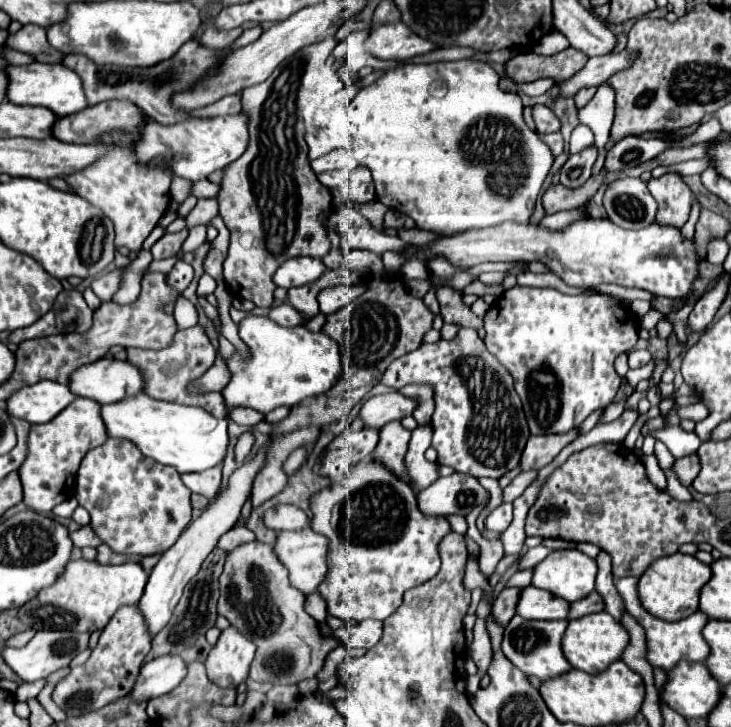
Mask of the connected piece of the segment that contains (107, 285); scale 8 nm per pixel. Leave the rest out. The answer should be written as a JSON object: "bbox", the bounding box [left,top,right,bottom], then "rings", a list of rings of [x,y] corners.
{"bbox":[90,270,120,300],"rings":[[[120,270],[102,274],[102,276],[94,278],[94,282],[90,284],[90,288],[94,290],[94,294],[100,300],[110,300],[114,296],[114,292],[118,290],[118,286],[120,286]]]}

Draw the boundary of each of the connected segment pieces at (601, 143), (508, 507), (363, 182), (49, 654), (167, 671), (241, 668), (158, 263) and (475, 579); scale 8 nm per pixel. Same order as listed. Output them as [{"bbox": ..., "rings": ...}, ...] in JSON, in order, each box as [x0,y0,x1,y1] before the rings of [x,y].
[{"bbox":[578,84,614,174],"rings":[[[606,84],[600,86],[596,96],[584,108],[578,110],[578,120],[586,124],[596,136],[596,146],[600,150],[600,156],[594,164],[594,174],[598,174],[604,164],[604,156],[606,156],[604,146],[608,144],[610,126],[614,120],[614,90],[606,88]]]},{"bbox":[484,502,512,532],"rings":[[[504,502],[502,506],[498,506],[486,520],[484,526],[488,530],[496,530],[496,532],[504,532],[512,522],[512,504]]]},{"bbox":[350,166,374,204],"rings":[[[358,166],[352,172],[352,178],[350,178],[350,198],[356,204],[374,200],[374,182],[372,182],[372,176],[370,176],[368,168]]]},{"bbox":[2,630,90,682],"rings":[[[40,630],[40,632],[34,634],[34,638],[26,646],[22,646],[22,648],[4,648],[2,658],[24,682],[32,682],[32,680],[46,678],[52,672],[68,666],[70,660],[76,654],[80,654],[84,648],[88,648],[88,638],[90,638],[90,634],[80,634],[80,632]]]},{"bbox":[132,656,186,704],"rings":[[[160,656],[140,668],[138,680],[132,688],[132,702],[142,704],[150,698],[172,692],[186,676],[186,662],[180,656]]]},{"bbox":[206,626,254,688],"rings":[[[234,626],[222,630],[216,646],[206,658],[206,670],[214,684],[236,688],[248,678],[248,666],[254,658],[254,644]]]},{"bbox":[146,255,179,272],"rings":[[[178,255],[172,256],[172,258],[166,258],[166,260],[154,260],[150,266],[148,266],[148,270],[146,272],[150,272],[150,268],[154,268],[154,272],[158,270],[158,272],[170,272],[172,270],[172,266],[176,264],[176,260],[179,259]]]},{"bbox":[464,562,493,602],"rings":[[[478,562],[468,564],[466,566],[466,574],[464,574],[464,588],[466,590],[474,590],[474,588],[482,588],[490,596],[490,602],[493,601],[493,588],[488,584],[488,581],[478,570]]]}]

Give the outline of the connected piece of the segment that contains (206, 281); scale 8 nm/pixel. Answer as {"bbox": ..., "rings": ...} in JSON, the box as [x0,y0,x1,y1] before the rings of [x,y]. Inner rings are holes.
{"bbox":[198,274,216,296],"rings":[[[204,274],[202,278],[200,278],[200,282],[198,282],[198,296],[208,296],[208,294],[214,294],[214,290],[216,290],[216,280],[212,278],[212,276],[208,276],[208,274]]]}

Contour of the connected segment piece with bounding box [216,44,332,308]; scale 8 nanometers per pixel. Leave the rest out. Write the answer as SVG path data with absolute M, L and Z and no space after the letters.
M316 44L316 50L312 50L312 46L306 46L302 50L298 50L296 54L292 54L290 58L286 58L284 62L278 64L278 68L270 74L268 80L260 82L260 84L254 84L250 88L244 88L242 90L242 106L244 106L244 114L248 116L248 132L250 132L250 142L248 142L248 148L246 152L232 164L226 166L224 170L224 178L222 178L222 188L218 192L218 206L220 206L220 216L224 220L224 224L228 226L230 230L230 246L228 246L228 254L226 254L226 260L224 260L224 280L226 280L226 286L230 288L230 292L234 296L240 296L240 298L246 298L246 300L252 300L256 306L266 306L270 308L272 302L274 302L274 290L276 286L272 284L272 274L276 272L276 268L288 260L288 258L294 258L294 256L318 256L322 258L324 254L328 254L330 250L330 240L328 240L328 228L326 228L326 214L328 210L332 208L332 194L326 186L320 184L318 176L314 174L314 170L310 168L310 162L308 162L308 146L306 146L306 140L304 140L304 108L310 100L310 92L312 92L312 84L314 80L318 78L318 64L326 62L326 58L330 56L332 50L318 50L318 44Z

